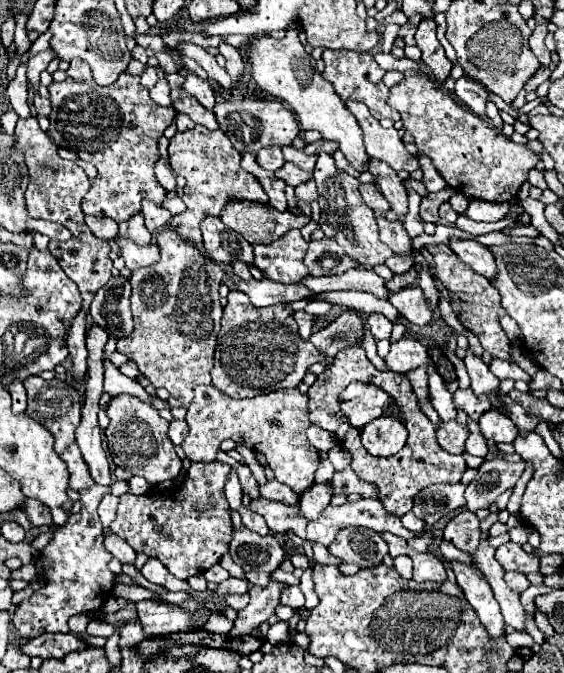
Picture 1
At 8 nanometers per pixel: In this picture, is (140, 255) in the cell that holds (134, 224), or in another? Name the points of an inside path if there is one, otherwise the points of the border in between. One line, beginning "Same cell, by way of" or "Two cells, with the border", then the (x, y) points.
Two cells, with the border (118, 237), (128, 238), (129, 240), (132, 240), (133, 242), (136, 242), (140, 245), (147, 245), (151, 243)

